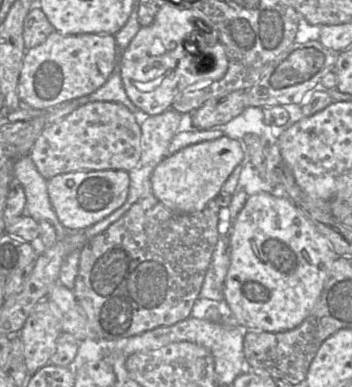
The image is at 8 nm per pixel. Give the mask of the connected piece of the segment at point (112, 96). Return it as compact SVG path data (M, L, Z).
M117 46L117 55L115 58L115 74L110 76L107 82L95 92L86 97L76 98L77 106L91 102L115 102L128 108L135 116L140 125L149 115L141 111L126 94L121 77L122 52Z

